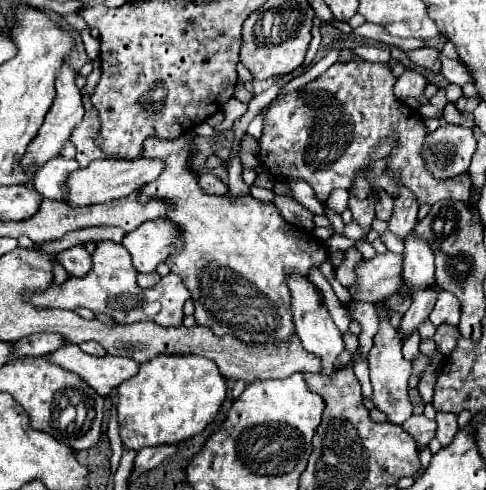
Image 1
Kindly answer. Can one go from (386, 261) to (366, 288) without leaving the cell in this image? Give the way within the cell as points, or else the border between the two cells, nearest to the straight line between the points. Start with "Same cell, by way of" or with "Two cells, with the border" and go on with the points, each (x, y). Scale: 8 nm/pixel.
Same cell, by way of (376, 276)

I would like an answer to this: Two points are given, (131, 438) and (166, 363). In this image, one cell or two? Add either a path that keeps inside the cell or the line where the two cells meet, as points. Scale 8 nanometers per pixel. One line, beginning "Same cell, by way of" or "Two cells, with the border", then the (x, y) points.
Same cell, by way of (129, 432), (134, 426), (156, 369)

